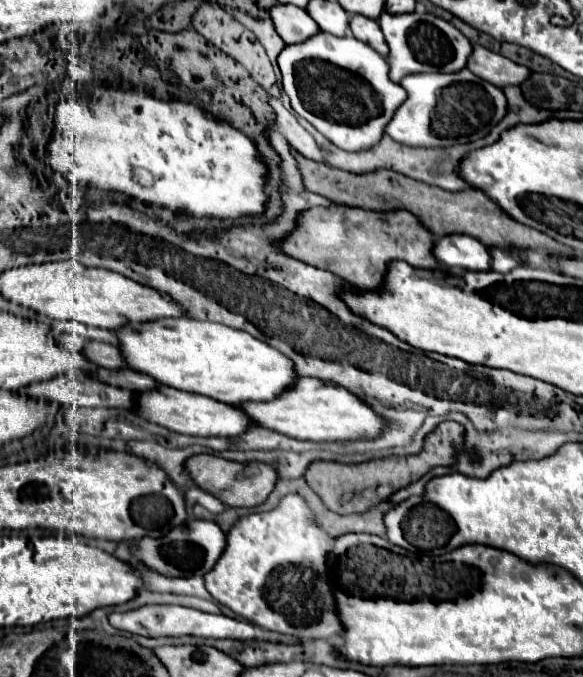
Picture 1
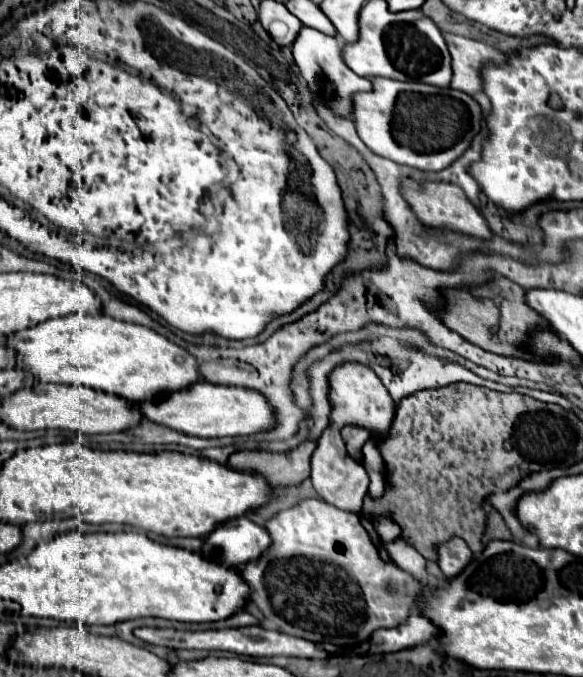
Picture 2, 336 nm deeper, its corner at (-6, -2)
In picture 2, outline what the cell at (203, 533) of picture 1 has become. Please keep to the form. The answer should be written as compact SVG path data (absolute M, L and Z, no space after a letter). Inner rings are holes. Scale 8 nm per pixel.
M246 516L228 520L220 524L204 542L200 554L214 562L224 562L230 566L246 564L262 556L262 552L272 544L268 530Z

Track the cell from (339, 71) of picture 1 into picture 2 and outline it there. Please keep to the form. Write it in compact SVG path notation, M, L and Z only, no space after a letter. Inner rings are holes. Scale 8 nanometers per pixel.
M302 28L294 40L292 54L296 64L300 66L300 72L304 80L308 82L310 90L326 104L330 106L338 116L350 116L352 114L352 94L356 92L368 92L370 82L358 74L354 74L342 60L342 46L338 38L326 36L314 28Z

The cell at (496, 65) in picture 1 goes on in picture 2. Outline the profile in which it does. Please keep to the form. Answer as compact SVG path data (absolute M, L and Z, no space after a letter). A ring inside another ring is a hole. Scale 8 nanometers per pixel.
M444 32L444 40L448 44L450 56L452 56L452 82L450 88L452 90L460 90L464 94L474 94L480 92L482 82L478 80L478 68L490 60L498 62L504 60L504 54L498 52L494 46L472 40L472 38L464 38L464 36L456 36L450 32Z

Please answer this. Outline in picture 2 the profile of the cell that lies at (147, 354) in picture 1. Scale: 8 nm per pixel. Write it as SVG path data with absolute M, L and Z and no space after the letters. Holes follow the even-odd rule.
M76 312L62 318L52 318L46 322L40 322L38 326L14 332L6 336L4 346L16 352L16 370L28 372L34 376L34 382L44 384L70 384L70 386L88 386L106 394L120 396L124 400L148 400L154 396L160 396L170 390L182 390L190 384L200 382L200 374L196 368L196 358L188 354L184 348L172 344L164 336L156 334L154 330L122 320L114 320L106 314L92 316L86 312Z

